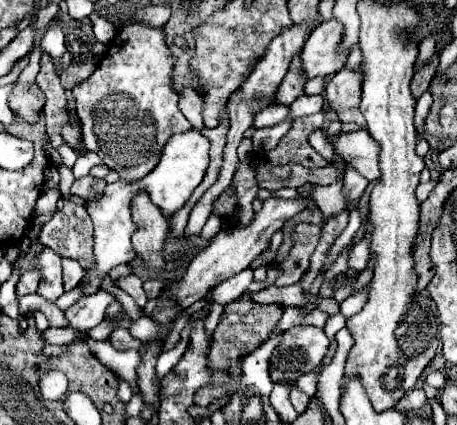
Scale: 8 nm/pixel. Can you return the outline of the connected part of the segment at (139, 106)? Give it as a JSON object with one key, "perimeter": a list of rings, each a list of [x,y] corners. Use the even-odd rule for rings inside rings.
{"perimeter":[[[117,24],[117,34],[101,56],[97,70],[81,84],[73,88],[77,100],[77,116],[83,124],[83,144],[91,152],[103,158],[103,164],[117,170],[125,182],[145,178],[159,162],[161,150],[167,140],[177,132],[189,132],[193,126],[181,114],[177,106],[177,94],[171,90],[171,70],[175,58],[171,56],[161,28],[149,28],[145,24]]]}

